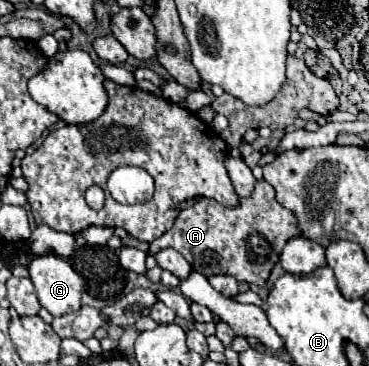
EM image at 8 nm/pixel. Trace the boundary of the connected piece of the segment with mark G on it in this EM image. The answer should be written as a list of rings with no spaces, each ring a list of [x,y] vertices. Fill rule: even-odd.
[[[37,256],[29,264],[29,274],[35,284],[39,304],[53,316],[63,316],[81,308],[85,280],[61,256]]]

